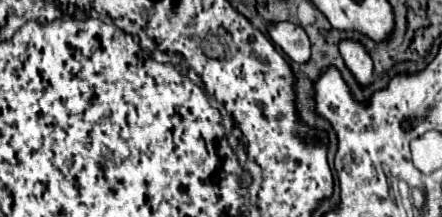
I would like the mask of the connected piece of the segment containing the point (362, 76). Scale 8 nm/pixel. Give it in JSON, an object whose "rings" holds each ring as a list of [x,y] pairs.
{"rings":[[[340,41],[340,55],[360,85],[370,85],[374,81],[372,59],[358,41]]]}

